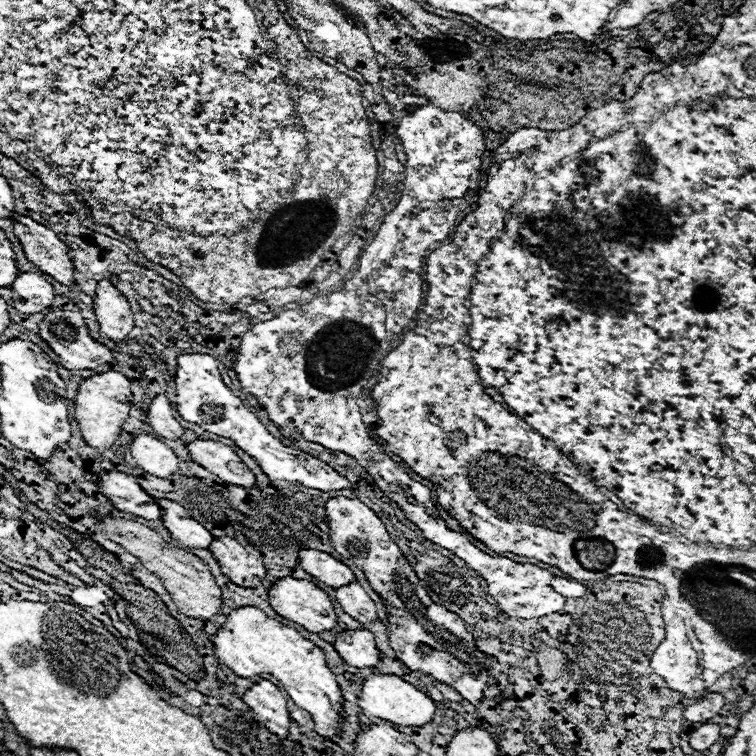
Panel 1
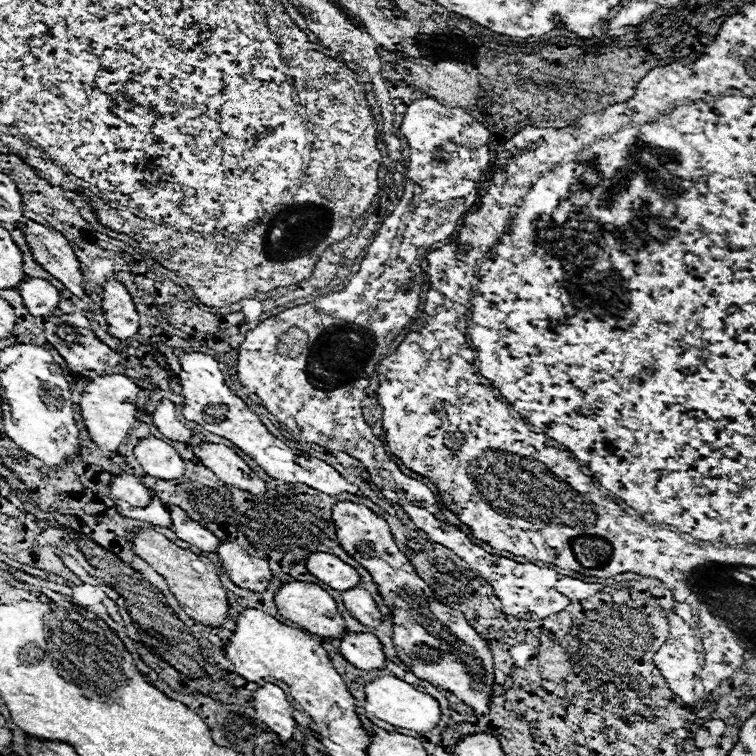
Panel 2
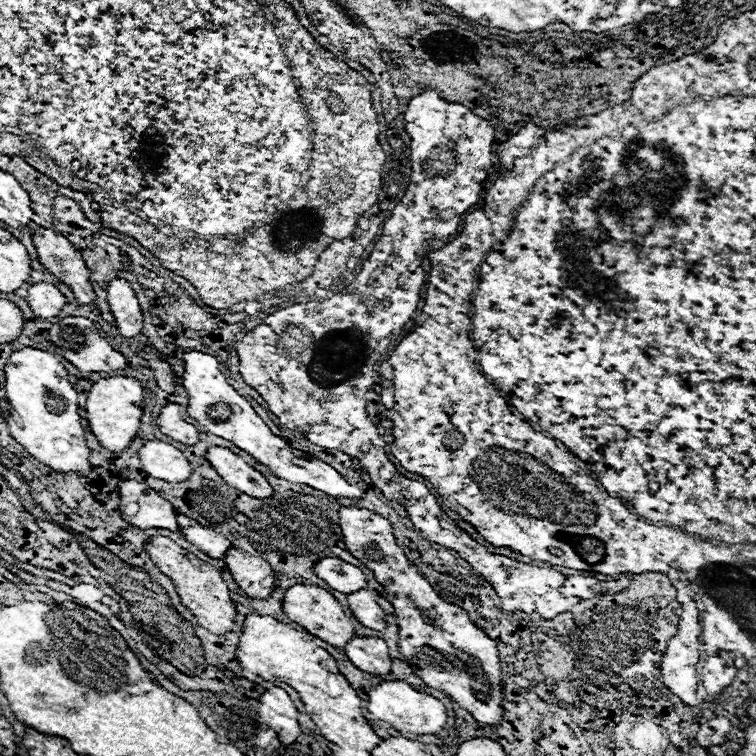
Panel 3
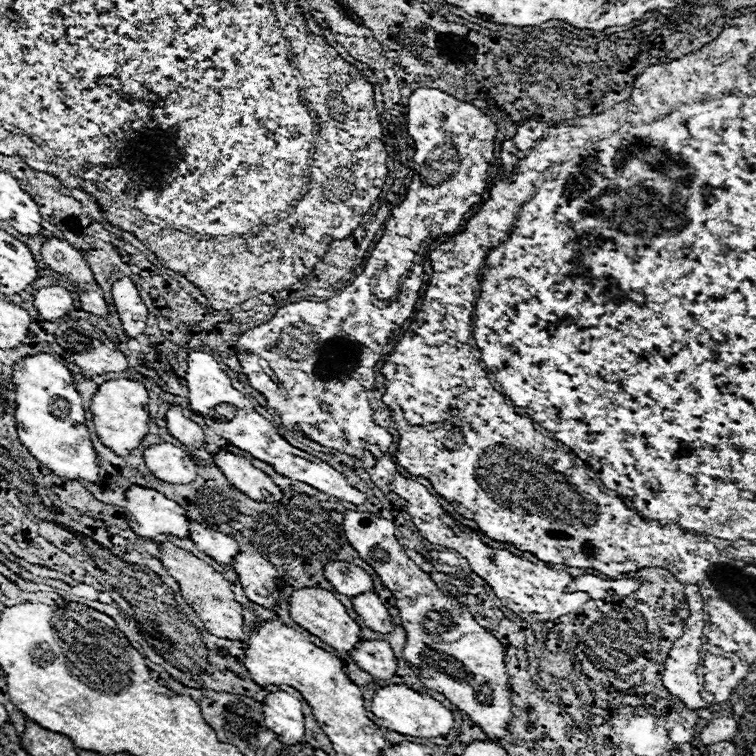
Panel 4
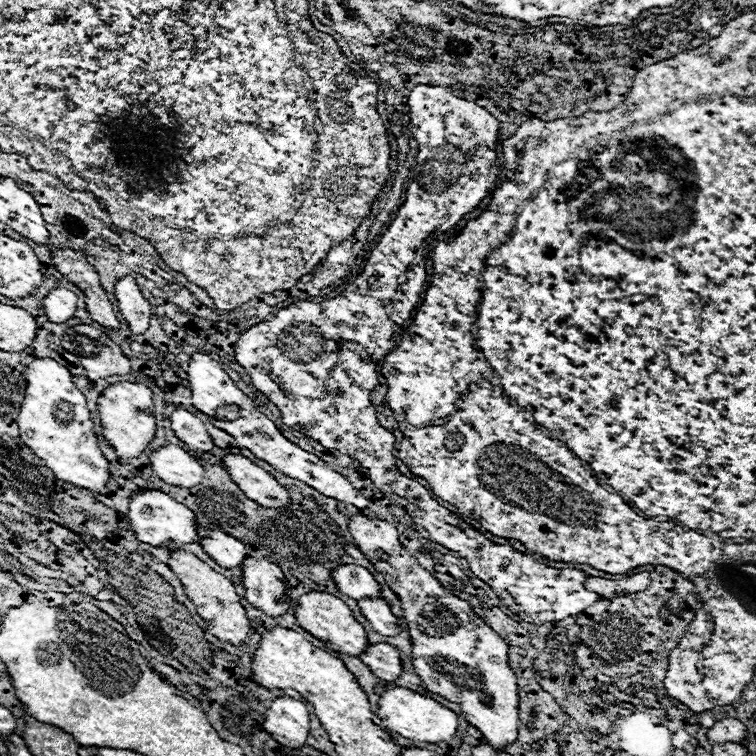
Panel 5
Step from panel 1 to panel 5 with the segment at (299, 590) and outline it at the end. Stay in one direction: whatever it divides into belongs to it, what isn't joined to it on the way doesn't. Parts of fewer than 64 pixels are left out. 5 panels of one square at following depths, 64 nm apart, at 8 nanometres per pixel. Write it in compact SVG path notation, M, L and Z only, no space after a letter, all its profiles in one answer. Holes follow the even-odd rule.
M308 592L308 594L300 596L298 606L296 606L296 620L298 620L298 626L302 626L306 632L310 632L314 638L322 640L326 646L330 646L336 652L360 656L370 646L370 642L366 638L366 630L354 618L352 610L340 598L336 598L328 592Z

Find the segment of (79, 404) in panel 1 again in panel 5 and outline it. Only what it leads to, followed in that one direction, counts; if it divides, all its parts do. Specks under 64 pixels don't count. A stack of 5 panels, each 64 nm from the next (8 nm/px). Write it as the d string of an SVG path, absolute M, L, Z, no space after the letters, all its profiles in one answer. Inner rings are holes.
M134 382L112 384L102 392L102 396L98 398L98 404L100 404L104 438L114 446L116 454L124 460L140 456L156 436L152 390L146 384L134 384Z

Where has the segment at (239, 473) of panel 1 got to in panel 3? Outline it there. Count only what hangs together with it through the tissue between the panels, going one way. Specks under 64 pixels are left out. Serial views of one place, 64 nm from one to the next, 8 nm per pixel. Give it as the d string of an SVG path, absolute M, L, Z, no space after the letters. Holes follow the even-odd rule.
M220 446L208 448L206 460L232 488L260 500L270 498L274 494L274 488L268 484L264 474L254 470L248 462L244 462L240 456L236 456L228 448L220 448Z

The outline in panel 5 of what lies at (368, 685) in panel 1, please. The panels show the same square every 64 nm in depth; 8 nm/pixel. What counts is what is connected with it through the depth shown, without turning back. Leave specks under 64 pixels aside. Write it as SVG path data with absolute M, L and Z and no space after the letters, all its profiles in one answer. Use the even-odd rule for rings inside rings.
M392 688L392 690L386 690L380 696L378 712L376 714L382 718L384 728L388 732L400 734L400 736L410 738L414 742L426 742L426 744L450 742L454 738L456 730L458 730L458 724L460 724L460 718L458 718L456 712L452 712L446 706L438 704L436 700L432 700L428 696L422 696L418 692L412 692L408 688Z

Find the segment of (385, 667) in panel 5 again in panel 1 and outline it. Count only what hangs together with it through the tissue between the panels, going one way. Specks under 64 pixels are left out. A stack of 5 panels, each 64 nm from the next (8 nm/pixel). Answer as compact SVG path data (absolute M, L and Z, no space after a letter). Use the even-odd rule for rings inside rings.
M342 630L336 634L334 642L340 658L356 668L372 668L380 662L380 652L376 648L374 636L368 630Z

